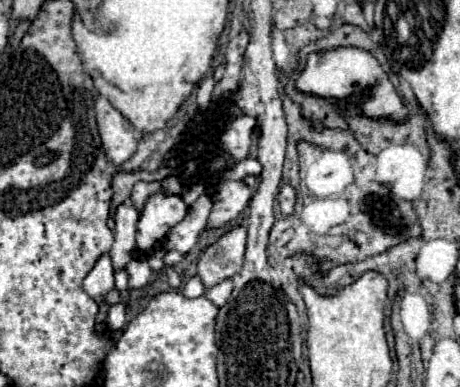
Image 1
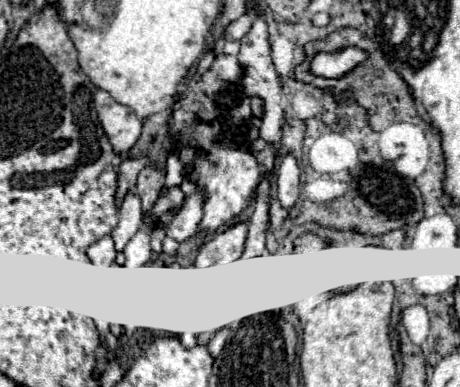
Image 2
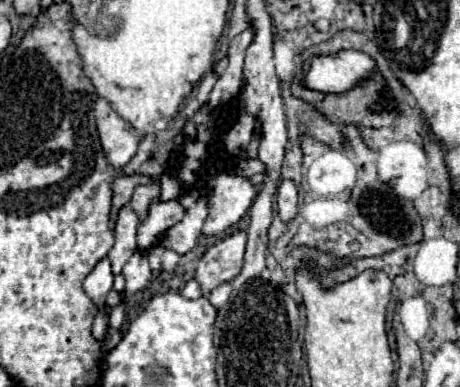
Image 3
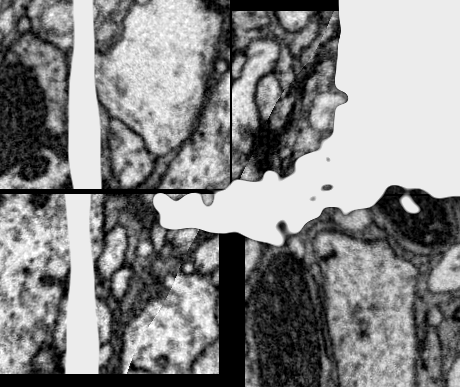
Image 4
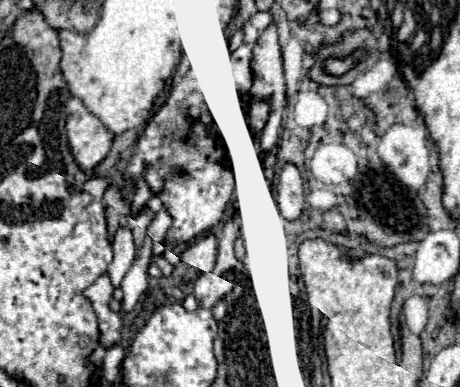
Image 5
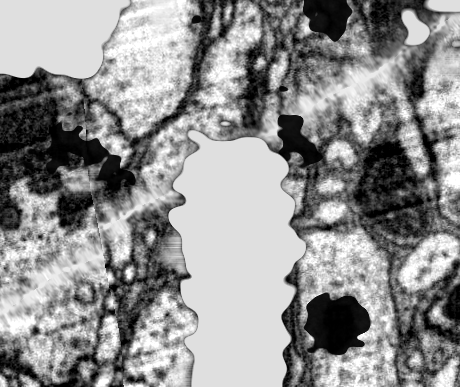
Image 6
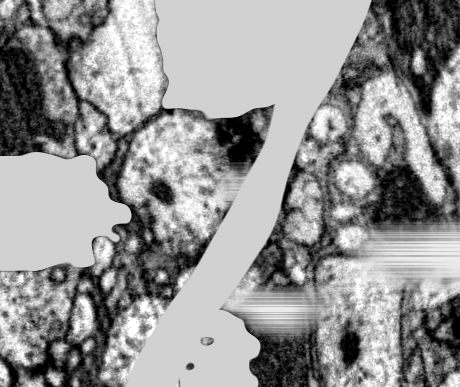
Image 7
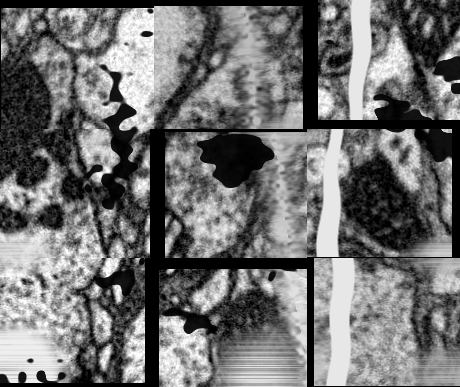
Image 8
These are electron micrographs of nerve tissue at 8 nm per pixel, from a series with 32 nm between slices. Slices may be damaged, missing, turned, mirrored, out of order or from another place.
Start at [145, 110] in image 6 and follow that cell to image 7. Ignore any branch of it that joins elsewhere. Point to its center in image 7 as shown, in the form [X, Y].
[134, 66]

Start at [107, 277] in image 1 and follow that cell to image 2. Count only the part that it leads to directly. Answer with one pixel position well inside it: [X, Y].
[104, 253]

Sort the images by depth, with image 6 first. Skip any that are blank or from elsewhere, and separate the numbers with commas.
6, 7, 4, 8, 5, 2, 3, 1

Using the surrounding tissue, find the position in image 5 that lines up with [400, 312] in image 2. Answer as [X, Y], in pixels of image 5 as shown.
[401, 298]

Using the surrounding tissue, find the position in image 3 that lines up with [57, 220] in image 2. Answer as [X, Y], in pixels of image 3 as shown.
[51, 254]

